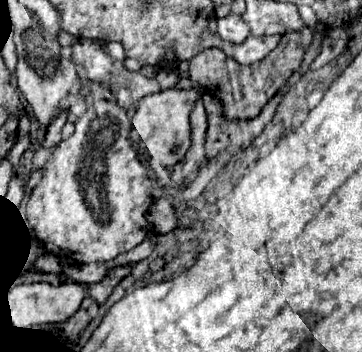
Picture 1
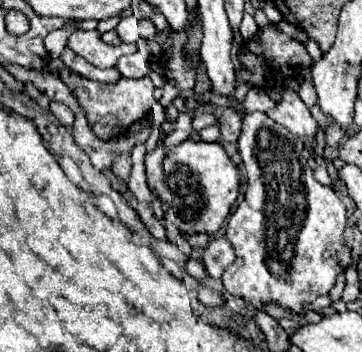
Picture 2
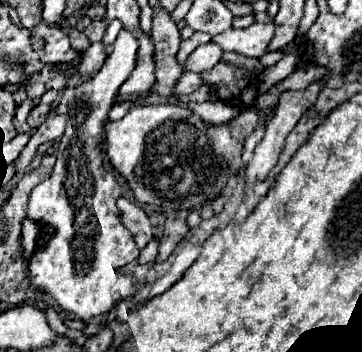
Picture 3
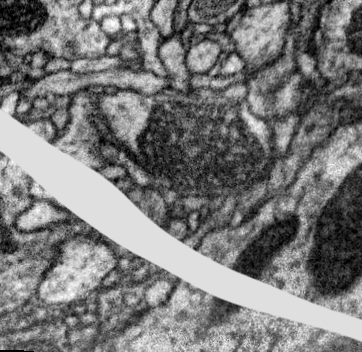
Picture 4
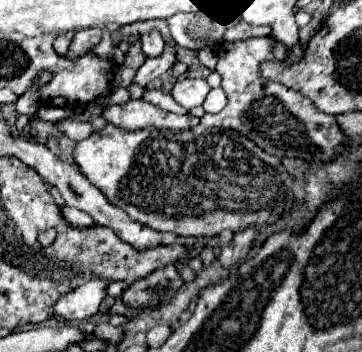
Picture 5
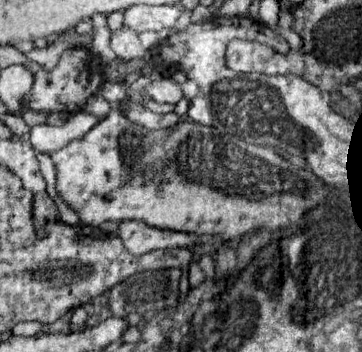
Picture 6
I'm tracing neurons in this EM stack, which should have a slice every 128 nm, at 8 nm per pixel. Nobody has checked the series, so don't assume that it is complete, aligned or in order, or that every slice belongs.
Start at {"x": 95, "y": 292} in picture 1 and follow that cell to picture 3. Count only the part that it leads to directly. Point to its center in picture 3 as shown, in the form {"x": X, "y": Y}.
{"x": 99, "y": 344}

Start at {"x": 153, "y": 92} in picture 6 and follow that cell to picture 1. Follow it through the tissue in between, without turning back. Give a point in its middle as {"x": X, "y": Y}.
{"x": 231, "y": 29}

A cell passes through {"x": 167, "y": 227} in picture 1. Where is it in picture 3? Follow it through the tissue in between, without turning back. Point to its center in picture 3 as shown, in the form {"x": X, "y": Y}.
{"x": 136, "y": 220}

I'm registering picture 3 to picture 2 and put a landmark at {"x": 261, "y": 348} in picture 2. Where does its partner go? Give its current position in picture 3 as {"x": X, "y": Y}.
{"x": 111, "y": 335}

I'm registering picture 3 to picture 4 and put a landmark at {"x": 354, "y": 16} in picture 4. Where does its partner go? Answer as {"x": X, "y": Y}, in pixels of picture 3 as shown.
{"x": 337, "y": 38}

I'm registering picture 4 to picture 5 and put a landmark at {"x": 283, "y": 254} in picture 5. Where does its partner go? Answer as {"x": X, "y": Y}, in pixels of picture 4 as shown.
{"x": 286, "y": 228}

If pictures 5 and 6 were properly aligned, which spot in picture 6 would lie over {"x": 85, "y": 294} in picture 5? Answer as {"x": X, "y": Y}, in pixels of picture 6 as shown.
{"x": 80, "y": 295}

